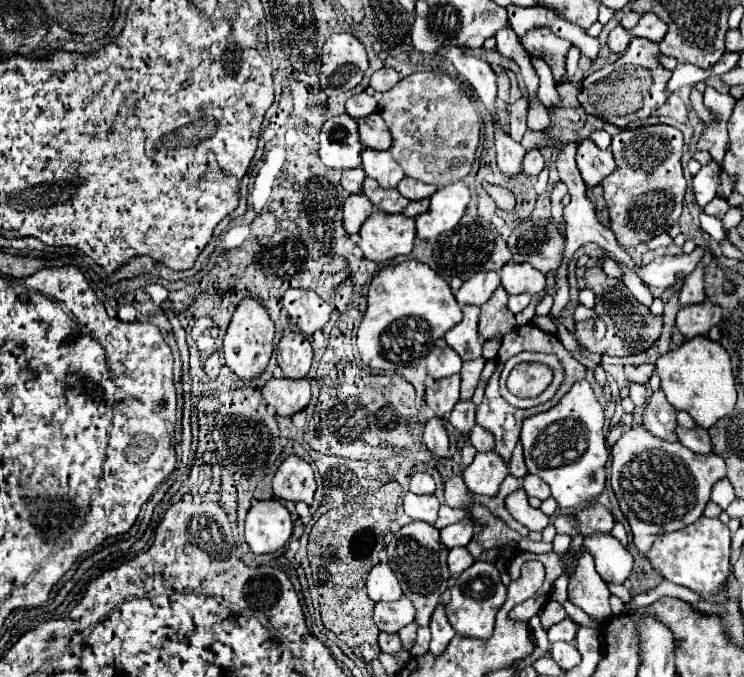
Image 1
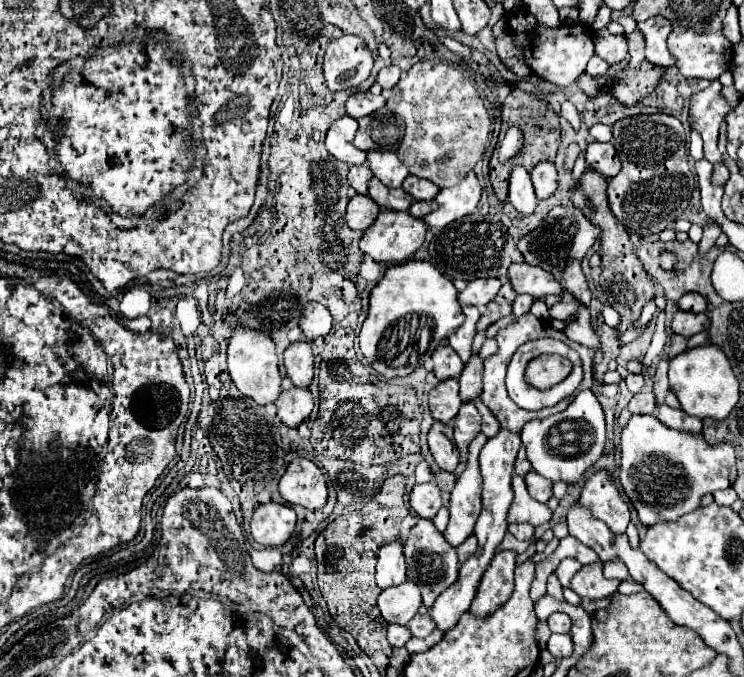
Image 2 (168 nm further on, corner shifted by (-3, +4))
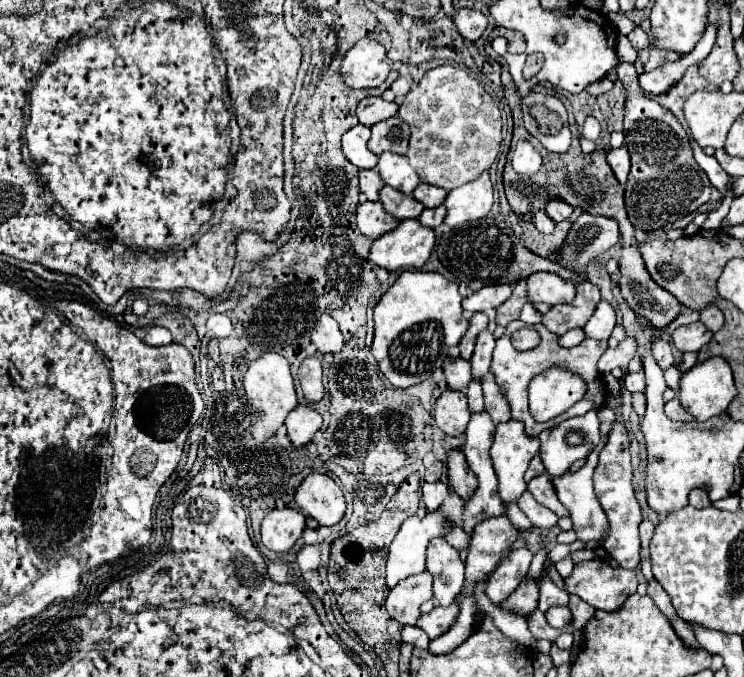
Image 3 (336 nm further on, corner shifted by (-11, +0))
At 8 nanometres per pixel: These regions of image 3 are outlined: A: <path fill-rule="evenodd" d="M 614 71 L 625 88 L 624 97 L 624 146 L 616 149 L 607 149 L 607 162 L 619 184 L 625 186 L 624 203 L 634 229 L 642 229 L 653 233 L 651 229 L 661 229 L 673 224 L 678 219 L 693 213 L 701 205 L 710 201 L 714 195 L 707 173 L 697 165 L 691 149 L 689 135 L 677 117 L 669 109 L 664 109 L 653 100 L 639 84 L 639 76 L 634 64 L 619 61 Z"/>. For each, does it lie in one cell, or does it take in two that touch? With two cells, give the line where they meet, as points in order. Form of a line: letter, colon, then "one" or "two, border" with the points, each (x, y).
A: two, border (624, 146), (627, 148), (630, 161), (625, 185)

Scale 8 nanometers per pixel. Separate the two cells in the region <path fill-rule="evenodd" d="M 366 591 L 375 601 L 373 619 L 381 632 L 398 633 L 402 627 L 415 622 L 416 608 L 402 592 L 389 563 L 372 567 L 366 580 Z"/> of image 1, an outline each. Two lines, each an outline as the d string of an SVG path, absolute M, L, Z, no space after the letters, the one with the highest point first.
M379 563L372 567L366 580L366 591L372 601L390 602L403 595L402 586L398 582L389 563Z
M404 594L398 600L375 602L373 619L381 632L398 633L415 622L416 608Z

